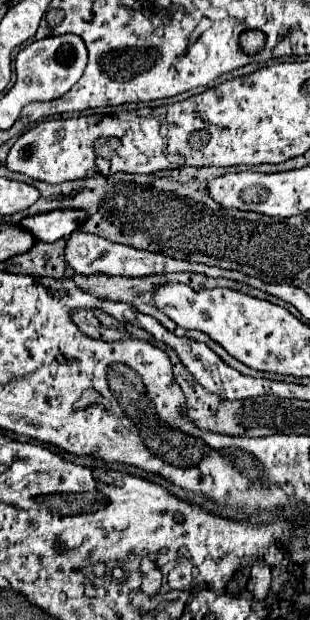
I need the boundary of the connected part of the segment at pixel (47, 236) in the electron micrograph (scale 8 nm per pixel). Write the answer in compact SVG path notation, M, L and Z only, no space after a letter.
M53 210L23 218L19 226L31 232L37 242L55 242L59 238L67 238L73 230L79 228L83 220L85 212L81 210Z

